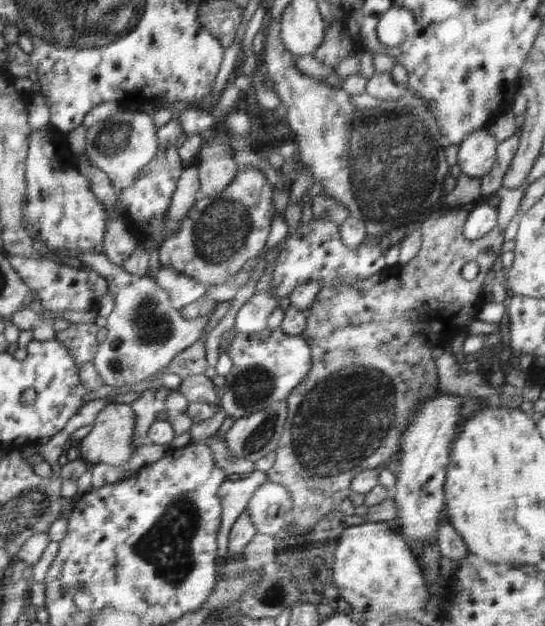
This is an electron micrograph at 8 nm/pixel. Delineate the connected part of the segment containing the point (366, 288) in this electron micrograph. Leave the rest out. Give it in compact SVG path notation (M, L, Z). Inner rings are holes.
M449 209L439 210L433 213L429 219L427 219L423 225L421 225L421 249L411 261L405 264L397 263L394 266L387 267L386 270L379 271L375 275L371 275L369 279L365 281L359 281L357 285L353 287L345 287L345 285L339 285L335 289L321 289L315 296L311 307L308 309L308 316L306 321L305 329L300 333L302 339L310 346L310 353L312 356L311 369L305 374L305 377L301 380L301 383L286 397L287 404L287 419L284 423L284 430L282 431L281 437L279 438L278 444L276 445L275 461L273 466L266 471L269 481L280 483L283 485L289 494L291 494L292 506L289 511L290 521L287 523L288 533L287 535L293 535L295 537L295 545L289 545L291 551L301 551L301 545L297 545L299 537L301 541L305 541L303 537L308 535L308 531L311 531L317 523L324 519L329 514L335 514L337 506L340 501L345 498L349 498L351 494L351 482L352 479L363 470L370 470L375 468L382 468L386 466L391 460L393 454L397 455L400 451L401 438L403 432L408 426L410 421L410 415L412 411L420 405L422 401L432 397L432 394L436 392L438 385L437 377L437 366L433 359L433 349L436 347L443 347L451 345L453 337L460 332L464 333L461 329L467 323L477 320L477 315L481 311L481 308L486 304L486 299L483 298L481 290L483 285L490 281L493 273L493 263L497 261L498 256L503 253L503 244L505 242L504 231L498 226L490 229L489 233L483 235L479 239L469 241L463 235L463 225L469 216L469 211L465 209ZM469 261L475 261L479 265L479 274L473 281L466 281L463 279L461 273L465 263ZM457 303L459 310L453 310Z

